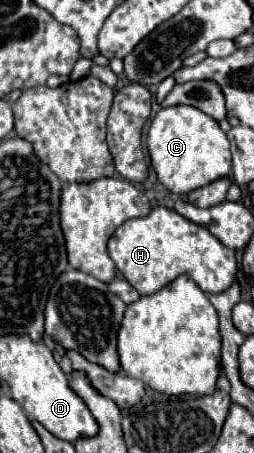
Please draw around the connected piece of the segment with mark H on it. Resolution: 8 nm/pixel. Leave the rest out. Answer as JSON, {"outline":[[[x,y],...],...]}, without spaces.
{"outline":[[[155,207],[147,217],[125,221],[117,227],[107,247],[119,273],[141,295],[157,293],[179,275],[189,275],[205,293],[223,293],[223,289],[233,285],[237,275],[235,251],[227,249],[205,227],[167,207]]]}

